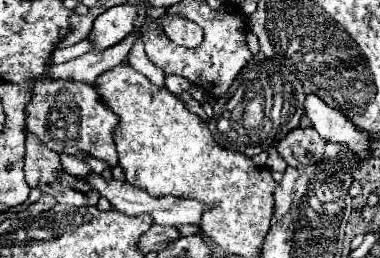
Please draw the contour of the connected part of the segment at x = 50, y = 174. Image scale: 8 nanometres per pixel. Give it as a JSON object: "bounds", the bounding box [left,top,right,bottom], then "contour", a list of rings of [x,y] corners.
{"bounds":[24,133,100,205],"contour":[[[26,133],[26,159],[24,159],[24,173],[26,173],[26,183],[30,189],[40,189],[46,195],[52,195],[58,203],[64,205],[96,205],[100,199],[100,193],[96,189],[92,189],[84,179],[72,177],[70,173],[64,171],[60,157],[50,153],[50,149],[46,149],[44,145],[38,145],[38,141],[34,141],[34,137],[30,137],[30,133]]]}

